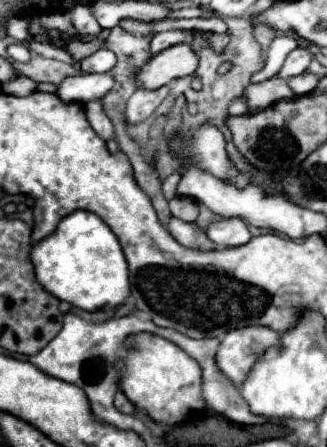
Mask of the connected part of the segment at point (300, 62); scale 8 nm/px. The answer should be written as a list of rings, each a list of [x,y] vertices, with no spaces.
[[[295,48],[285,64],[277,74],[281,78],[289,78],[289,76],[299,76],[303,74],[307,68],[309,68],[309,62],[311,62],[311,52],[307,48]]]

